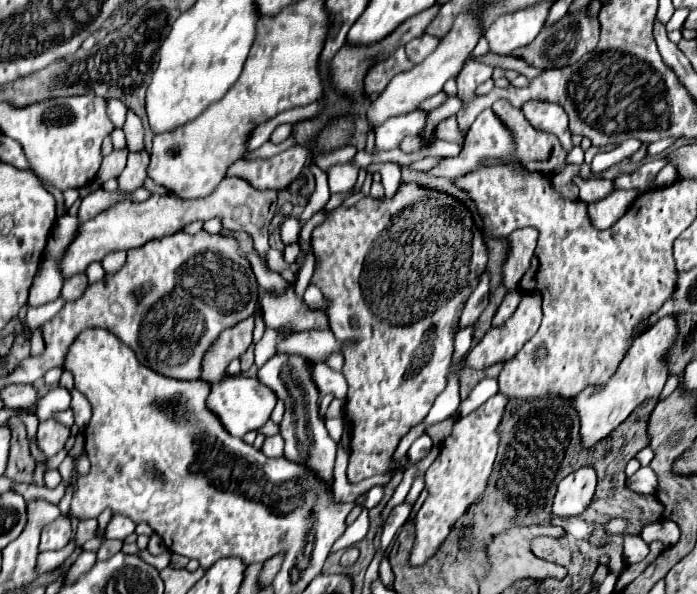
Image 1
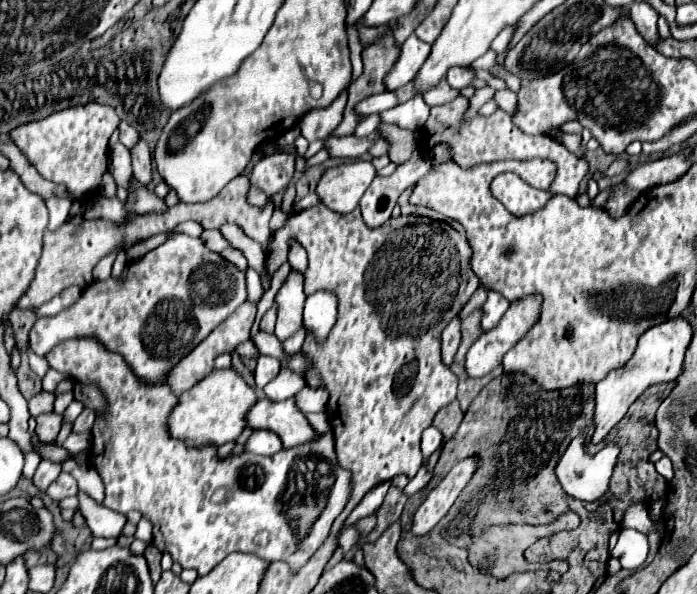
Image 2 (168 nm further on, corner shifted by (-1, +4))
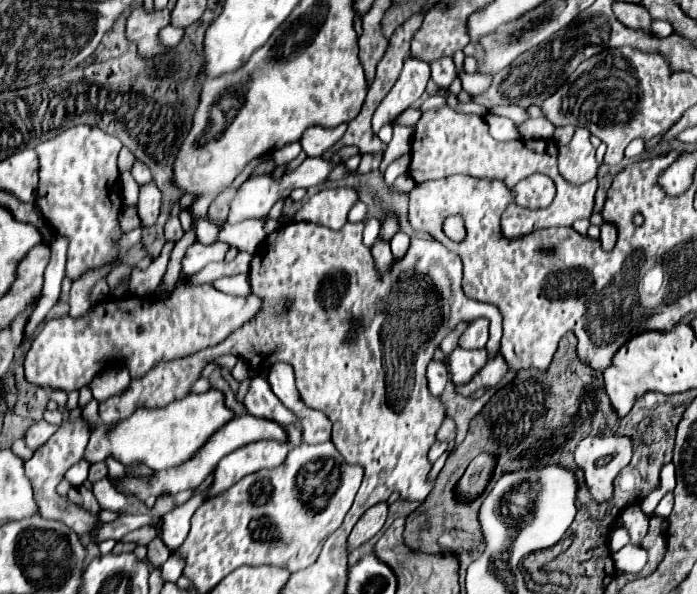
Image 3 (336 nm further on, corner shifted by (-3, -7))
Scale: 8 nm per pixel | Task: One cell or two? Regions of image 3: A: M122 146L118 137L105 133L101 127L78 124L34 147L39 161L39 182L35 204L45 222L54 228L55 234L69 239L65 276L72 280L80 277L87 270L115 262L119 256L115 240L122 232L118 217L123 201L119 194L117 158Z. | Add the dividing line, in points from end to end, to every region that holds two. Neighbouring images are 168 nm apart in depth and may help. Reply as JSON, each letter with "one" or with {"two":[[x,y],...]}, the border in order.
{"A":"one"}

